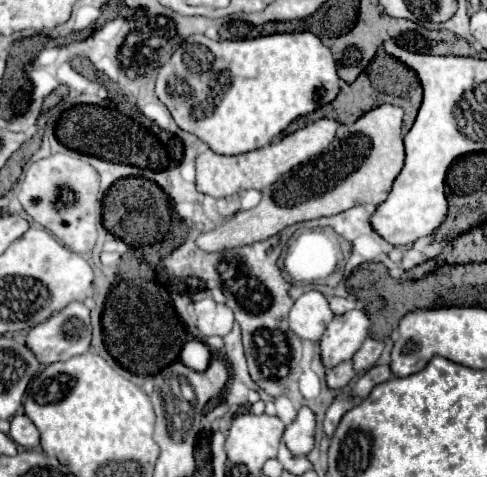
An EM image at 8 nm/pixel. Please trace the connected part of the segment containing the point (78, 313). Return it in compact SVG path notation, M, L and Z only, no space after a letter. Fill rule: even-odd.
M72 302L62 312L50 316L46 322L30 328L30 332L26 336L26 346L34 352L36 360L40 360L40 364L48 366L52 362L68 360L72 356L84 354L90 348L90 340L92 340L90 310L82 302Z

